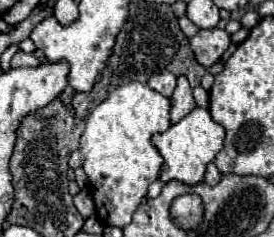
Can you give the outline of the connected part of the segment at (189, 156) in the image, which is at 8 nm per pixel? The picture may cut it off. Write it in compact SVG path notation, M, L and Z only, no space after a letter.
M196 107L192 109L186 117L182 117L178 123L170 125L168 131L164 133L158 133L152 137L152 143L158 147L158 151L162 153L164 157L164 165L162 165L162 171L160 171L160 179L164 183L176 179L176 181L182 181L182 183L188 183L188 185L196 185L202 181L204 177L204 171L206 171L206 165L210 161L214 161L216 153L222 149L224 145L224 127L218 125L212 117L210 117L210 111L208 109L202 109L202 107Z

